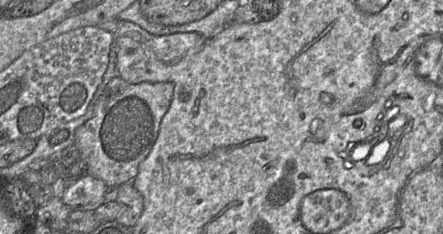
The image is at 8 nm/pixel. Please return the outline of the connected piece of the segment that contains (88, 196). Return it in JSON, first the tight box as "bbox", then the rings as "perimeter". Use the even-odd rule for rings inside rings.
{"bbox":[61,174,105,211],"perimeter":[[[86,174],[75,181],[61,196],[64,204],[72,210],[94,211],[104,203],[105,183],[91,174]]]}

